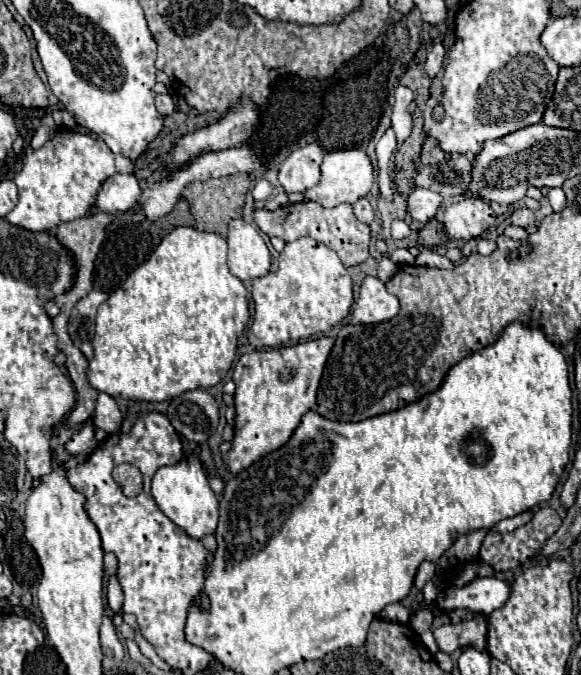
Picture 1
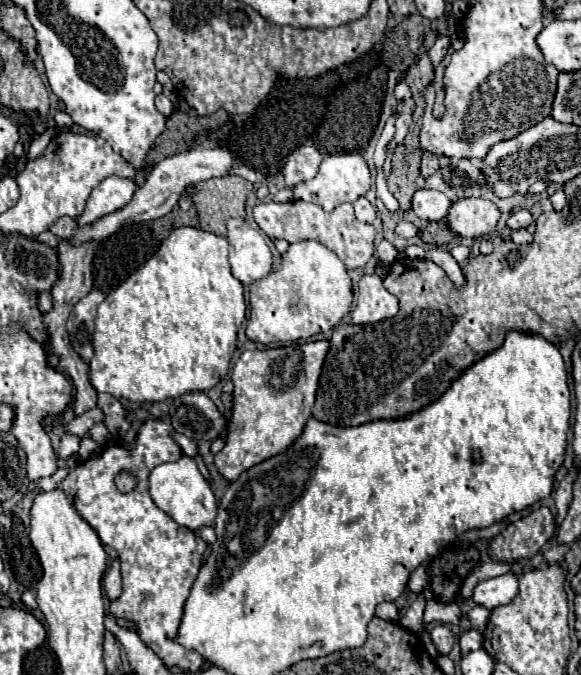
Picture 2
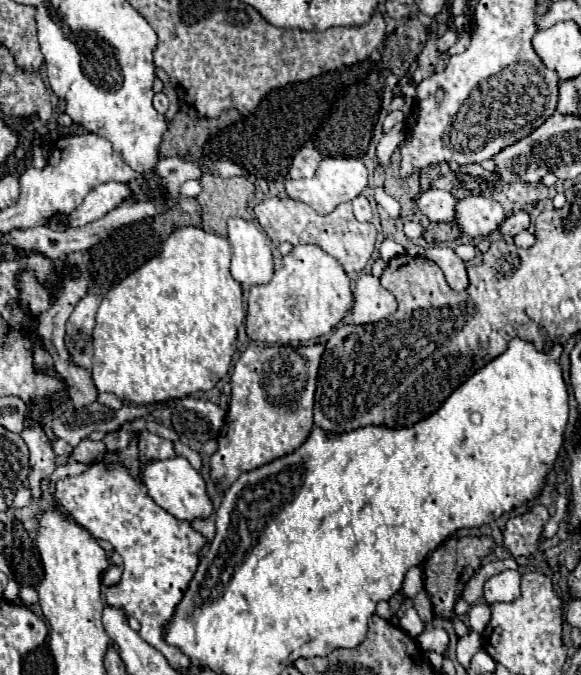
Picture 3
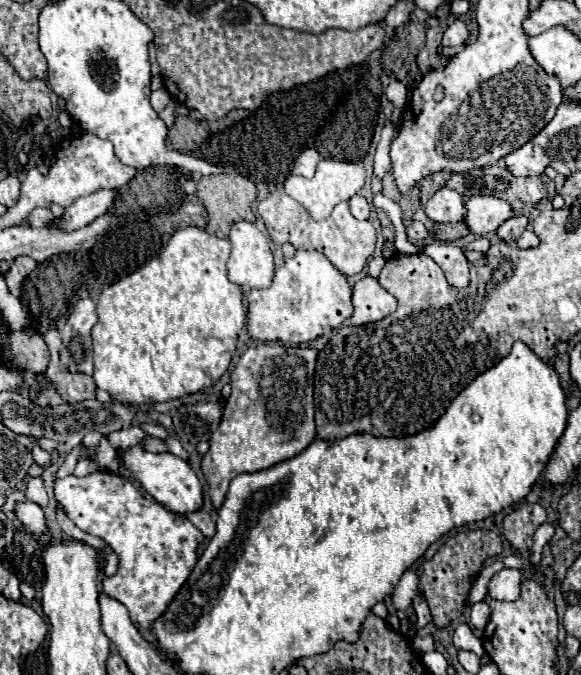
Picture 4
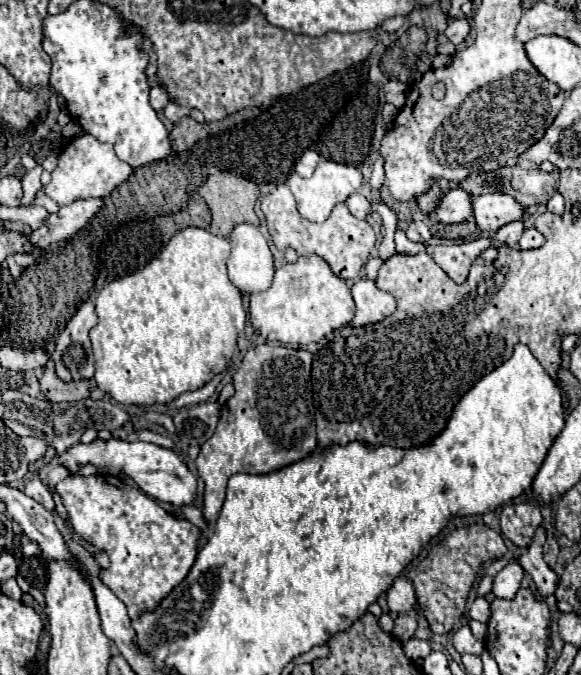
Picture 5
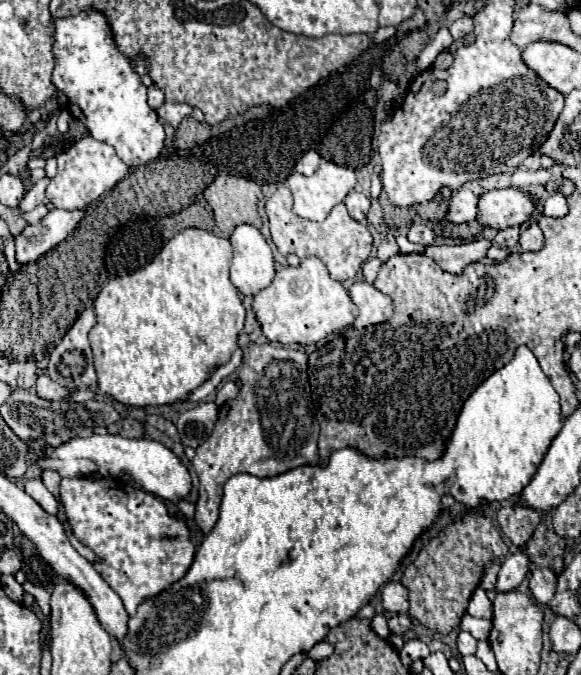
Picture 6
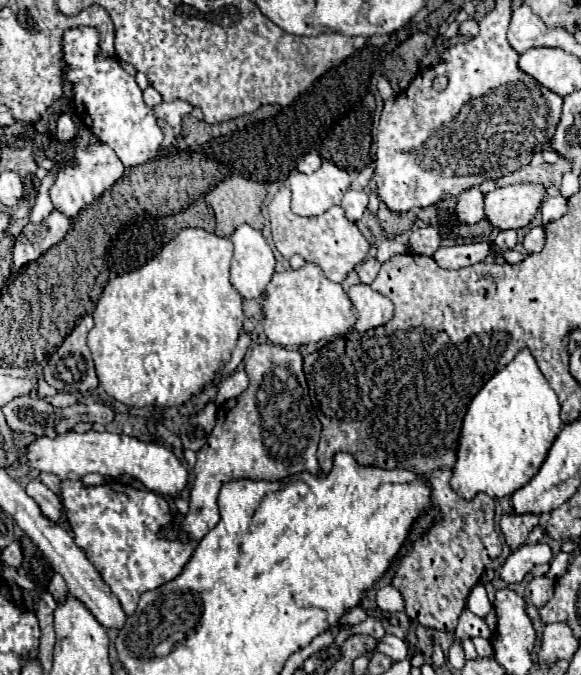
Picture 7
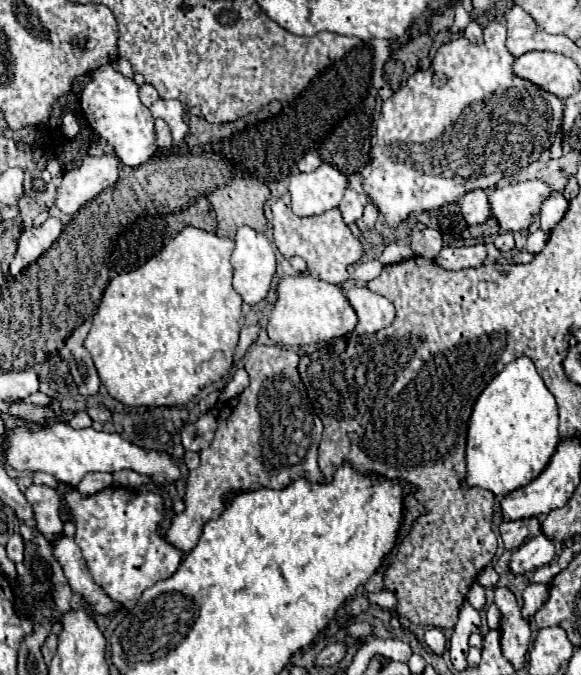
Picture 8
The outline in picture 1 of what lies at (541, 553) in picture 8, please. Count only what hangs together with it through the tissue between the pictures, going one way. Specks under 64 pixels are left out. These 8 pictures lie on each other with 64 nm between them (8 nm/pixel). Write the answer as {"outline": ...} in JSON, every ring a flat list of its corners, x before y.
{"outline":[[476,578,464,588,446,588,438,594,436,602,446,610,468,608,470,612,492,614,504,606,512,592,512,584,500,578]]}

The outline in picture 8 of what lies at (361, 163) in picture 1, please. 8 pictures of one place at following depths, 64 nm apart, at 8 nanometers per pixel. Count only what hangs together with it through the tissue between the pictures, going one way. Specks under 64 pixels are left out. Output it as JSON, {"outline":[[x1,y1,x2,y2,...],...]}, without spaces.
{"outline":[[322,164,318,170,304,174,290,174,290,196,292,210,296,216,316,216,326,210,332,210,340,204,348,180,334,166]]}

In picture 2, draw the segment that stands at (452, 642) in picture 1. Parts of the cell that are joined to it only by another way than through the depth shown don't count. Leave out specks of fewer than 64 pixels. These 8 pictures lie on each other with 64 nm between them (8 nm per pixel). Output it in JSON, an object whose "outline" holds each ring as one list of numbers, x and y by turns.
{"outline":[[440,624,440,626,434,626,434,630,430,630,430,640,440,654,448,654,452,650,454,636,444,624]]}

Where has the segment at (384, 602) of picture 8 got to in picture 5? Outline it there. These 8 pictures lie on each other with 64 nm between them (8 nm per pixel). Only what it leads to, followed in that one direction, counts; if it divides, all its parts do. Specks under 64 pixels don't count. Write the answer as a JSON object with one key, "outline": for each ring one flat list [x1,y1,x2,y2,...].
{"outline":[[404,576,396,578,392,582,392,588,388,588,388,592,386,592,386,602,388,602,390,612,394,612,394,614,410,612,414,608,414,602,416,602,412,584]]}

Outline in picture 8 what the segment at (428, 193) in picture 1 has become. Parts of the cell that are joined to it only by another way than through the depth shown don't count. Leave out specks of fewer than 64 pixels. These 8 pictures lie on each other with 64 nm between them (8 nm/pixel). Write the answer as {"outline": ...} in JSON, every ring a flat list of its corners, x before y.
{"outline":[[472,190,460,198,462,216,468,224,482,224,490,218,490,204,484,190]]}

